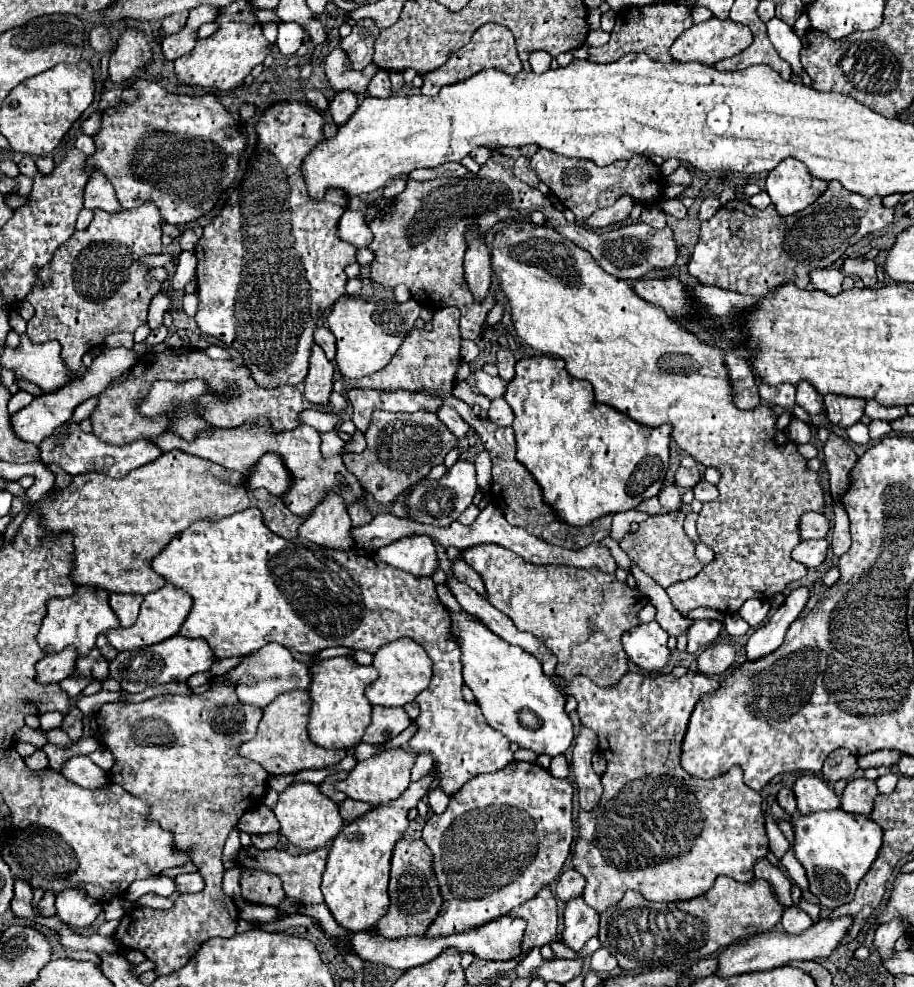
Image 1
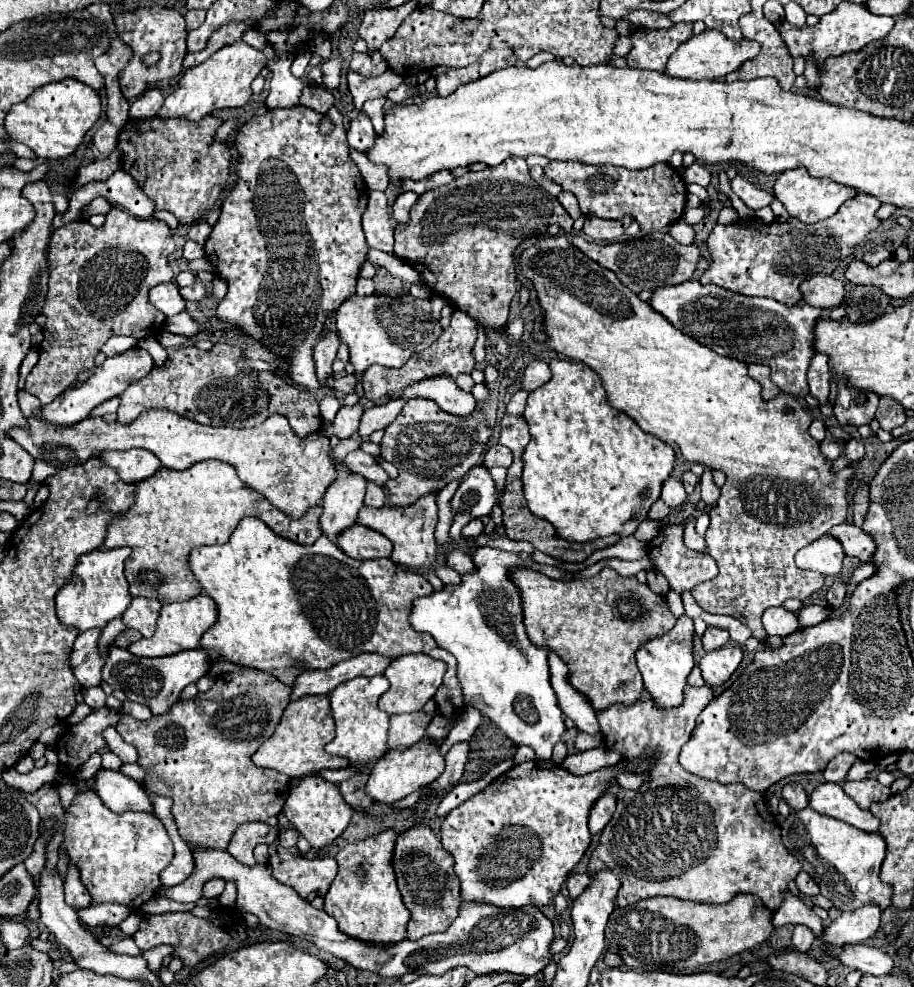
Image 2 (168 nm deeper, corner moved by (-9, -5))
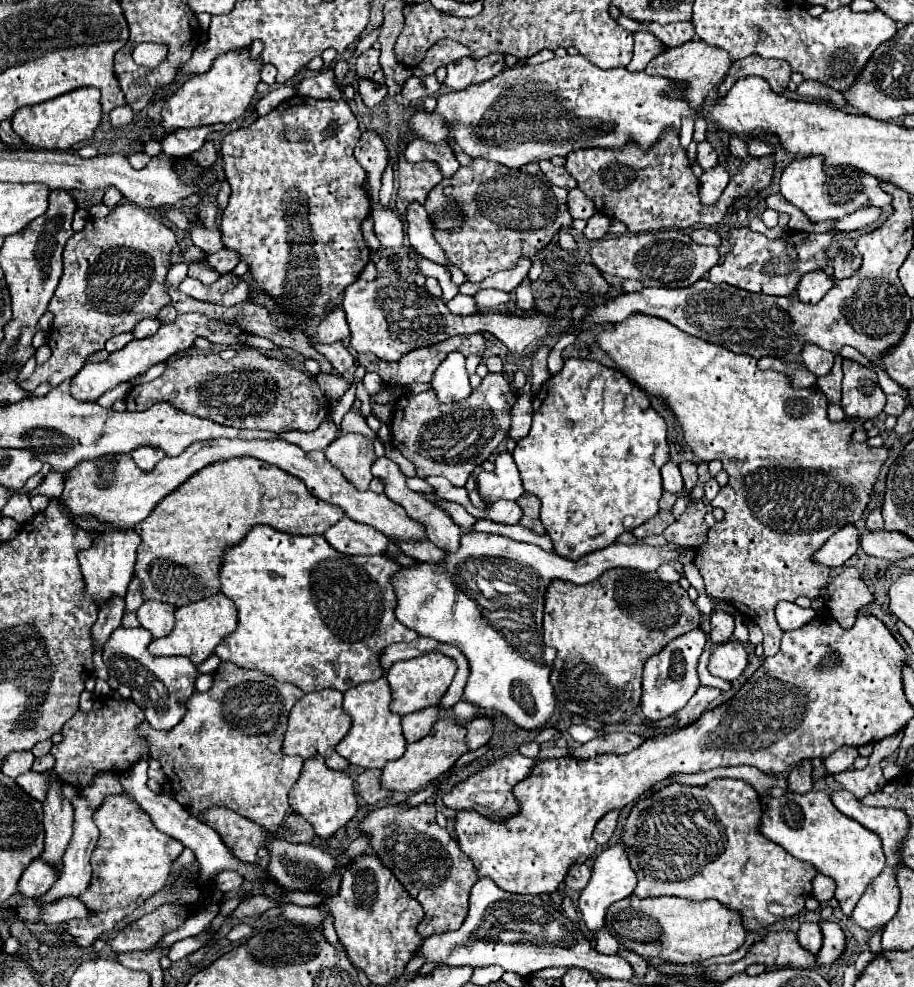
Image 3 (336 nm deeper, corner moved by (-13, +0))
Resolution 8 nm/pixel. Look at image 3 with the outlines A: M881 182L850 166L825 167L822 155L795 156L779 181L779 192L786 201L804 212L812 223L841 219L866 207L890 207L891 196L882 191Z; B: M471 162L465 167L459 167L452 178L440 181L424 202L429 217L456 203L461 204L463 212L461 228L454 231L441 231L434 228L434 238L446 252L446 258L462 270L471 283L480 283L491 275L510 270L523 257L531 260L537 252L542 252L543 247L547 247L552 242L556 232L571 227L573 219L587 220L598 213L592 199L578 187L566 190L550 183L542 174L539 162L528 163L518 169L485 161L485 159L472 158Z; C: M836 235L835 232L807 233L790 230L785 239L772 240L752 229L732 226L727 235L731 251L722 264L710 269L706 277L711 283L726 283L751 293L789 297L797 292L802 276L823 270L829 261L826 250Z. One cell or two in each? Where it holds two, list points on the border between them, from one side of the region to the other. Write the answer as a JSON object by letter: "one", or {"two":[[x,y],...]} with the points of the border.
{"A":"one","B":{"two":[[568,190],[567,207],[569,214],[573,218]]},"C":"one"}

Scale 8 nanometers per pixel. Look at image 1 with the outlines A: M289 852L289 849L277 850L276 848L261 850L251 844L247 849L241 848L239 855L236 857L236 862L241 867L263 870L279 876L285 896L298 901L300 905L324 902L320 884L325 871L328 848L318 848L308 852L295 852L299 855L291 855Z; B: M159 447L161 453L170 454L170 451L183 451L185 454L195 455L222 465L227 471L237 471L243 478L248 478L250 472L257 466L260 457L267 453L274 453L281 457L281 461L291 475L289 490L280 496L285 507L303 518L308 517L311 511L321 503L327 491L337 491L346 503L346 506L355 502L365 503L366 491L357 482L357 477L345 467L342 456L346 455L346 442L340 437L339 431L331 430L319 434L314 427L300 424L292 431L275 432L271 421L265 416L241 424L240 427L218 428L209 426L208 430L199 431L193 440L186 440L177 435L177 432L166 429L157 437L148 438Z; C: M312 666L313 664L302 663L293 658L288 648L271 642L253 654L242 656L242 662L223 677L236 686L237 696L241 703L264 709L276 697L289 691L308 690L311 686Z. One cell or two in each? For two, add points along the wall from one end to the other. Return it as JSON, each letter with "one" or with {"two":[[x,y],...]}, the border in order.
{"A":"one","B":{"two":[[320,434],[319,450],[321,454],[326,457],[333,455],[341,456]]},"C":"one"}

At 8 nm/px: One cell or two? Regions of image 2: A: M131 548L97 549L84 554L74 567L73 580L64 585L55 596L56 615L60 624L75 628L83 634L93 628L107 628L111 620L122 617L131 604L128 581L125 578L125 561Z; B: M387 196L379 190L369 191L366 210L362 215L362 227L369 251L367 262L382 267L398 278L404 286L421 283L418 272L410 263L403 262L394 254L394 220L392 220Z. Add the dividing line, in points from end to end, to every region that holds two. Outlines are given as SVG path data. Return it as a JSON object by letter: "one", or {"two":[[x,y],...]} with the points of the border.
{"A":"one","B":{"two":[[369,249],[373,247],[395,255]]}}

